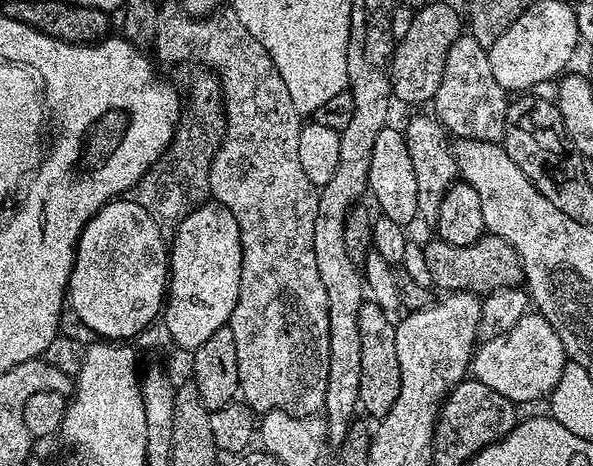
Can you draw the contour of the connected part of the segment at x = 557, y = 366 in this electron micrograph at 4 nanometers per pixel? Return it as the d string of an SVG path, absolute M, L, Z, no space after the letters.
M529 313L493 339L483 340L475 348L470 364L471 378L482 381L494 393L502 393L517 405L532 403L535 399L551 396L562 377L566 356L558 333L539 313Z

